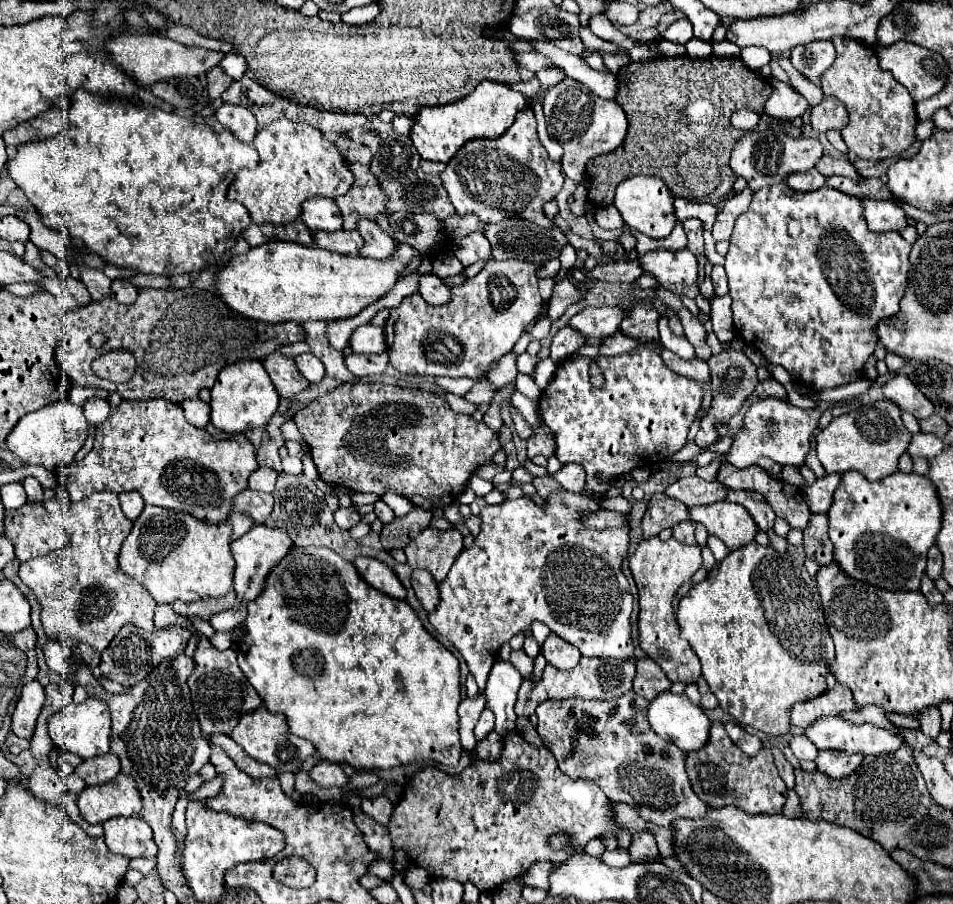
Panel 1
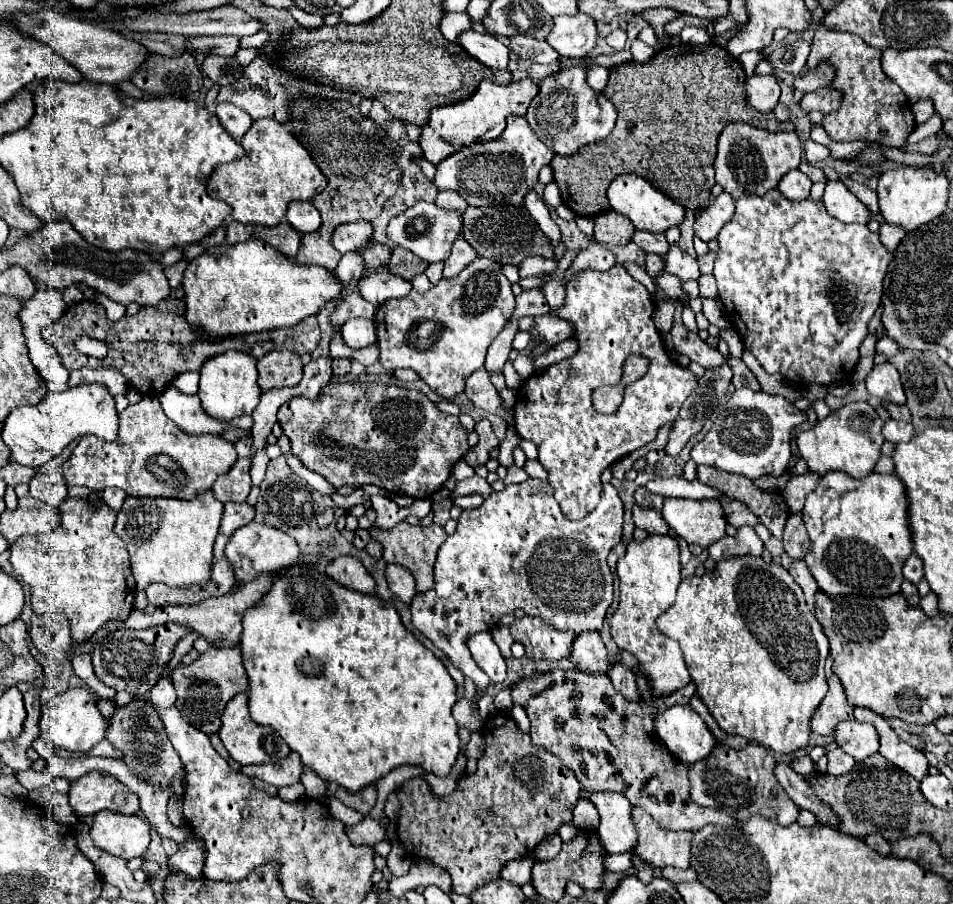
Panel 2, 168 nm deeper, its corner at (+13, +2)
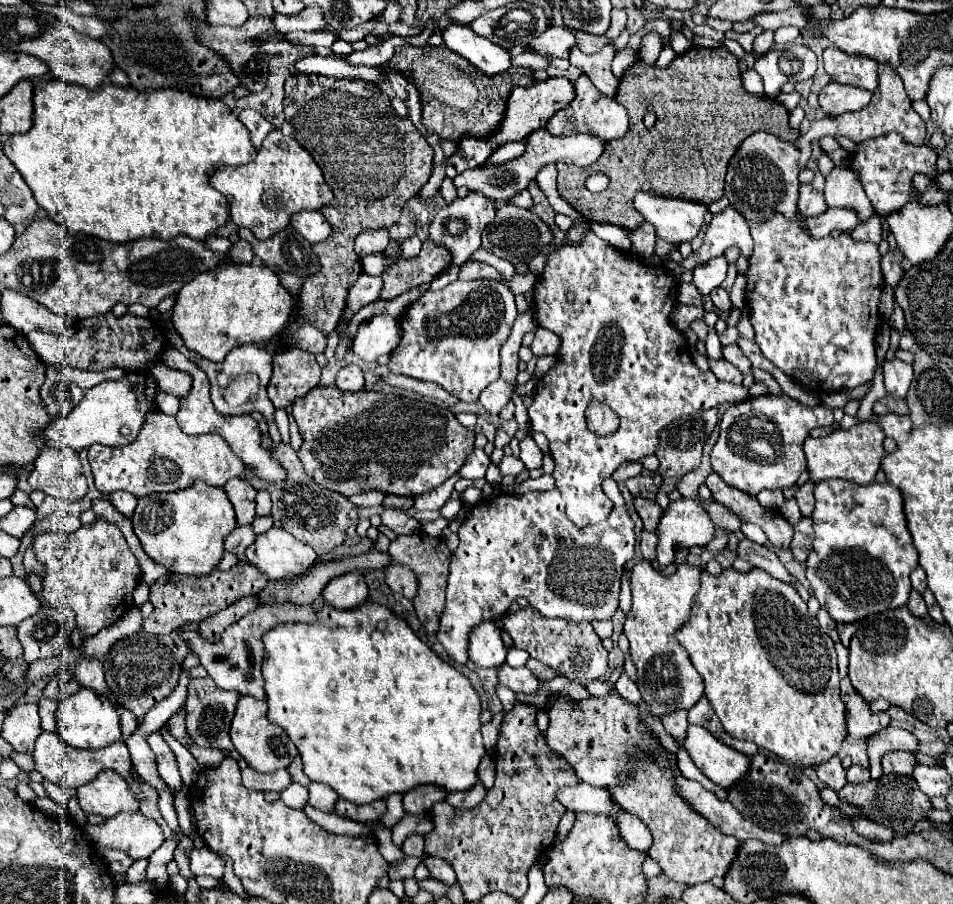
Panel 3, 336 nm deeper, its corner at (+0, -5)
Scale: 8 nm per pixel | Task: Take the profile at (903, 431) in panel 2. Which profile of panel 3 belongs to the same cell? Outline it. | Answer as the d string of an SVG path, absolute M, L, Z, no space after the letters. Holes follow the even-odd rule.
M887 414L879 418L879 426L883 428L885 436L893 438L895 442L905 442L909 438L909 432L913 430L913 422L909 416L897 416L897 414Z

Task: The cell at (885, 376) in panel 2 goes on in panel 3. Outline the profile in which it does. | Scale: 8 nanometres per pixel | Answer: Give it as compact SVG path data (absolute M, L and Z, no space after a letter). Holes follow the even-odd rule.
M893 358L891 362L885 362L883 366L883 376L885 376L885 388L887 394L897 396L897 398L905 398L911 378L913 378L913 370L909 364Z

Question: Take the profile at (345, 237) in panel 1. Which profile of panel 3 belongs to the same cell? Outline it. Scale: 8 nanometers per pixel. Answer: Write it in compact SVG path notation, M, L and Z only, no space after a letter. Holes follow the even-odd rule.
M381 228L381 230L367 230L367 232L361 232L355 238L355 252L357 252L359 258L363 258L367 254L385 250L387 244L389 244L389 232L385 228Z

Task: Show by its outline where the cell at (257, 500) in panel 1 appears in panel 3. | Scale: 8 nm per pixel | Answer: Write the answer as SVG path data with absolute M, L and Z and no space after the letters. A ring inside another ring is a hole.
M237 526L227 538L225 538L225 550L237 554L239 558L243 558L243 550L253 544L255 540L255 532L253 532L253 526Z

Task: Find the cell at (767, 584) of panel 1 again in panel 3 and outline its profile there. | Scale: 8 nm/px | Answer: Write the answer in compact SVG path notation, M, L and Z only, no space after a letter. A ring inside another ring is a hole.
M727 568L717 578L705 570L701 588L693 598L691 616L675 636L703 676L705 696L729 736L751 740L799 768L817 766L839 752L845 738L845 704L839 698L835 642L829 636L821 636L817 618L809 616L807 602L795 586L757 568L749 572Z

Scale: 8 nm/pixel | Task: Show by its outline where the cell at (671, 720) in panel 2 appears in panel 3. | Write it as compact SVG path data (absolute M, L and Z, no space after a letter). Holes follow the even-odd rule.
M689 726L683 746L689 752L693 764L721 788L729 788L729 784L741 778L749 766L747 756L721 744L703 726Z

